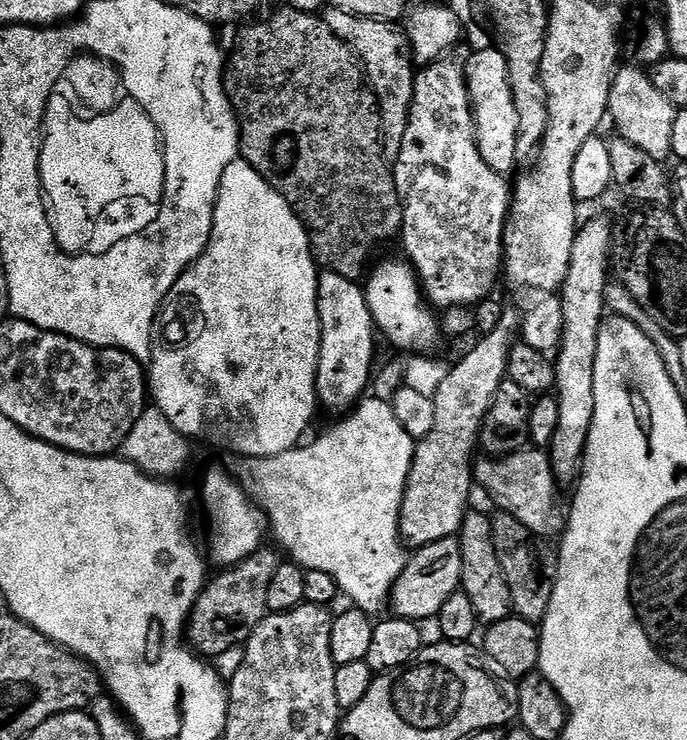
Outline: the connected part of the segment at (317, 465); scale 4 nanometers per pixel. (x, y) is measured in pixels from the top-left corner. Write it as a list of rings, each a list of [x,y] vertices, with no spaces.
[[[369,395],[367,398],[361,399],[356,407],[351,409],[341,419],[345,419],[341,424],[334,425],[329,432],[322,433],[317,440],[310,441],[311,439],[309,439],[307,442],[290,449],[289,452],[283,452],[277,456],[241,456],[235,461],[237,464],[230,468],[230,472],[239,483],[243,484],[245,492],[252,497],[253,501],[258,502],[259,507],[264,509],[267,523],[270,525],[271,539],[273,536],[281,544],[279,547],[285,553],[288,551],[292,555],[289,557],[295,563],[305,570],[323,570],[325,574],[330,574],[330,578],[334,578],[334,582],[338,582],[341,593],[345,597],[348,595],[352,599],[349,601],[355,607],[360,608],[363,612],[376,614],[376,611],[383,604],[385,607],[389,603],[394,582],[402,574],[406,563],[406,545],[400,538],[400,507],[402,506],[402,498],[406,490],[406,482],[410,474],[412,459],[416,453],[416,444],[412,436],[406,434],[406,430],[402,430],[402,426],[394,414],[391,403],[387,399],[379,400],[378,397],[371,396]]]

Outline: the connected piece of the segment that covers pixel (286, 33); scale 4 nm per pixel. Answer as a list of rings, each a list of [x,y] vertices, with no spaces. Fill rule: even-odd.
[[[283,6],[277,8],[277,12],[269,20],[253,19],[251,22],[241,23],[237,27],[241,28],[236,33],[228,32],[222,36],[223,43],[226,45],[224,92],[228,95],[228,101],[232,103],[232,110],[236,113],[236,122],[240,126],[240,156],[250,166],[254,166],[254,170],[258,170],[258,174],[262,174],[264,179],[282,194],[282,198],[286,198],[288,205],[296,212],[296,217],[304,223],[317,265],[334,274],[342,274],[342,278],[347,280],[360,282],[365,279],[373,263],[372,255],[383,244],[390,243],[395,236],[397,239],[404,227],[404,207],[400,204],[396,177],[389,161],[388,164],[384,161],[384,148],[380,145],[380,123],[382,123],[380,106],[372,94],[355,52],[336,37],[334,30],[326,26],[323,18],[310,12],[299,12],[297,8]]]

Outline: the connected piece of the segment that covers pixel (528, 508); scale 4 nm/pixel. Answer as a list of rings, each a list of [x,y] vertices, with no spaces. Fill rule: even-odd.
[[[532,446],[527,450],[512,452],[509,456],[483,459],[475,461],[474,480],[479,487],[481,484],[488,491],[489,498],[496,503],[499,511],[514,514],[514,518],[518,518],[518,522],[522,522],[522,526],[526,526],[526,530],[535,536],[556,538],[563,533],[566,512],[556,505],[558,485],[547,451]]]

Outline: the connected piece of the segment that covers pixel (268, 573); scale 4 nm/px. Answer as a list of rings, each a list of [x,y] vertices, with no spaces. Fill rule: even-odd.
[[[261,546],[242,562],[231,565],[221,576],[216,576],[205,583],[200,597],[194,602],[192,615],[186,625],[186,640],[193,652],[204,658],[215,658],[226,654],[230,646],[247,644],[250,634],[269,615],[266,606],[266,594],[274,570],[282,562],[279,551],[271,552],[268,546]]]

